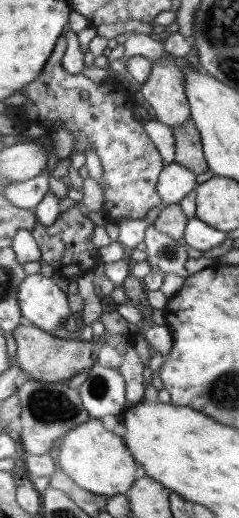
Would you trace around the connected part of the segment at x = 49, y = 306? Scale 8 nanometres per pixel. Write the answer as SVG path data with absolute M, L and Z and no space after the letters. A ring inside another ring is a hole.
M40 273L25 276L18 287L17 299L21 315L43 331L50 332L72 323L73 312L67 294Z

